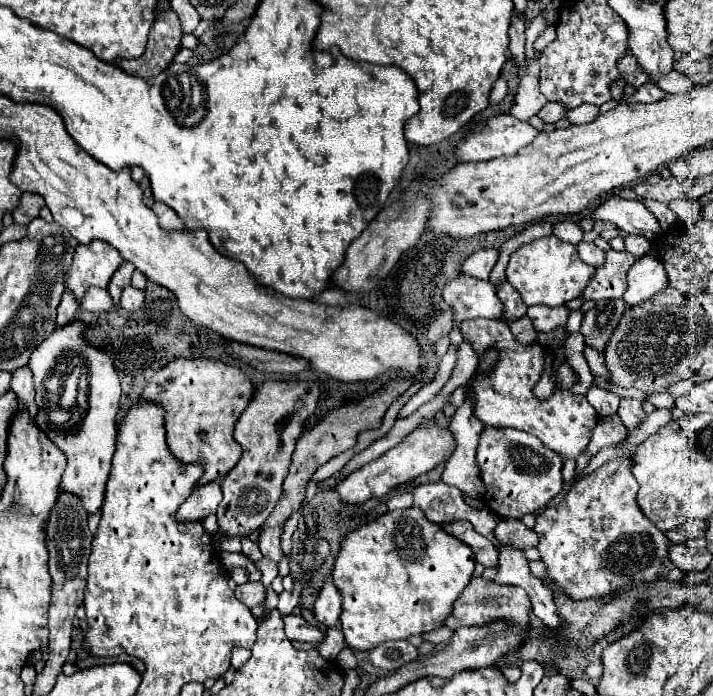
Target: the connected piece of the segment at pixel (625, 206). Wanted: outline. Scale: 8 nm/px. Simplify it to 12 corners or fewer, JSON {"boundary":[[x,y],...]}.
{"boundary":[[604,198],[580,222],[584,232],[598,220],[654,240],[662,232],[640,200]]}

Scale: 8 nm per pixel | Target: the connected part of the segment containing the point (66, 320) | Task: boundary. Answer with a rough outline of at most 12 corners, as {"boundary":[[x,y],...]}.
{"boundary":[[64,292],[58,306],[56,328],[72,324],[76,318],[78,302],[72,292]]}

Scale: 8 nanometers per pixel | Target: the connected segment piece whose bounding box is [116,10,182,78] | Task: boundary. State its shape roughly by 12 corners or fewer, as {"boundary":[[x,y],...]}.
{"boundary":[[170,10],[156,18],[144,56],[116,60],[130,76],[154,78],[180,50]]}

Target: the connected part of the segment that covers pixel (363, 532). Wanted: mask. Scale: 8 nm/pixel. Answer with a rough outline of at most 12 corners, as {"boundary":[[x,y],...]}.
{"boundary":[[420,508],[352,530],[334,584],[352,650],[444,624],[474,552]]}

